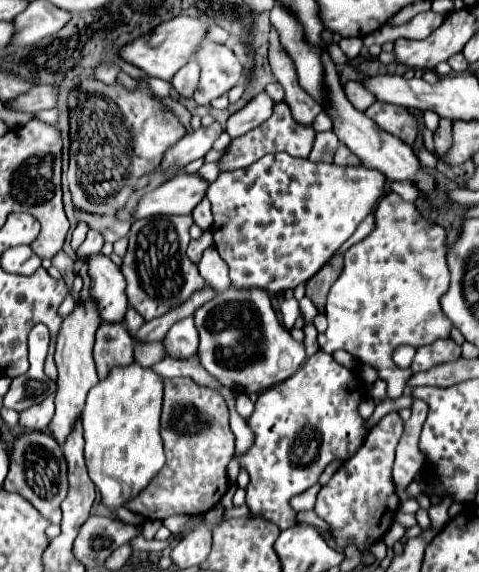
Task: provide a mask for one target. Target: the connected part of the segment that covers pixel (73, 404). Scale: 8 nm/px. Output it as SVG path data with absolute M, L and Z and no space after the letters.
M88 299L88 301L78 301L76 307L72 309L72 313L60 325L58 339L56 339L56 355L54 355L56 365L58 365L56 413L50 421L50 431L58 443L64 443L64 439L68 437L68 433L74 425L74 419L80 417L80 413L84 409L84 399L86 399L88 391L98 381L94 359L92 359L92 345L94 345L94 333L100 327L100 323L102 323L102 317L98 313L96 301Z

